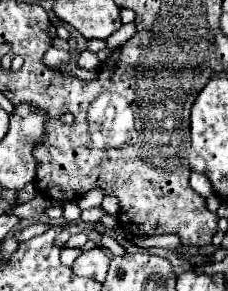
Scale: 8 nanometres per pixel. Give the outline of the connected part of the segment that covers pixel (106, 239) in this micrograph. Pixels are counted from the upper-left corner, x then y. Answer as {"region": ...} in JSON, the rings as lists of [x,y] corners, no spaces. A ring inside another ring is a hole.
{"region":[[[98,232],[98,234],[100,234],[100,242],[102,242],[102,248],[104,248],[104,250],[108,250],[108,252],[114,254],[114,256],[124,254],[124,248],[122,248],[108,232]]]}

